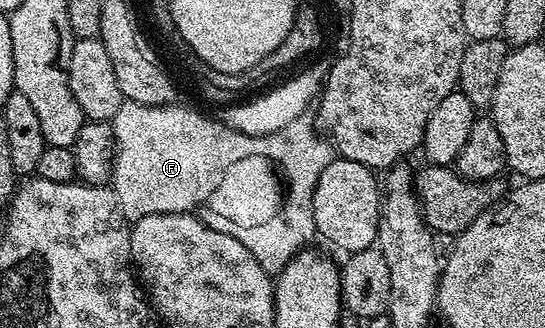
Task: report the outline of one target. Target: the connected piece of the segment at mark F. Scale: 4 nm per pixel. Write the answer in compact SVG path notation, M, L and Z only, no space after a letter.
M125 103L118 109L118 113L111 119L112 132L116 134L116 154L114 156L114 166L110 186L116 192L120 202L120 212L129 221L135 221L147 215L161 215L162 213L182 213L183 215L195 215L210 229L218 229L218 233L226 233L234 237L234 241L242 241L250 253L254 253L254 261L262 265L262 269L269 275L275 277L287 265L291 259L300 251L309 246L311 239L317 238L316 226L314 225L314 185L318 185L318 177L322 169L334 157L333 148L327 138L322 137L317 124L308 120L308 117L301 117L290 121L284 128L278 129L264 136L248 136L242 132L230 129L226 124L221 123L219 118L203 115L200 111L191 111L188 107L176 107L177 105L165 105L163 107L151 107L141 103Z

